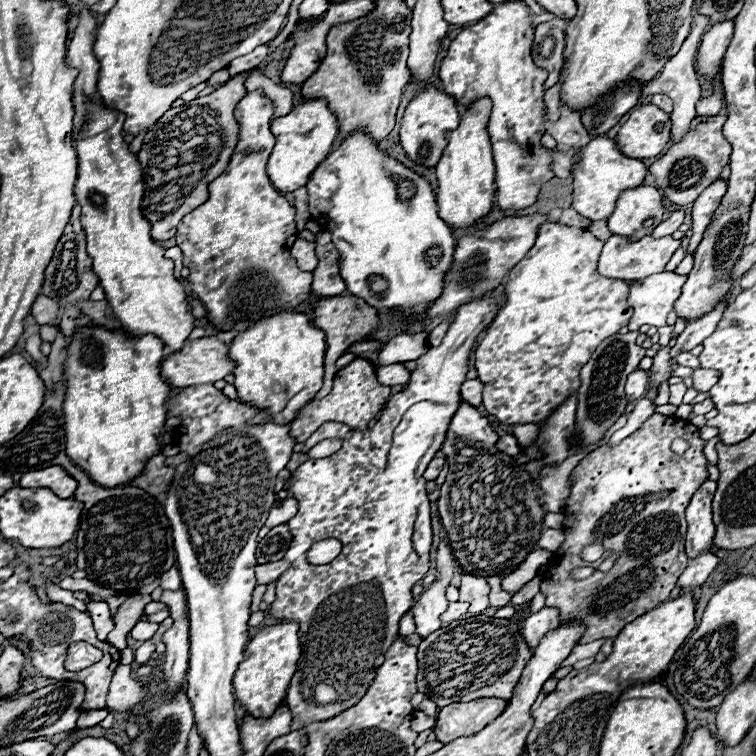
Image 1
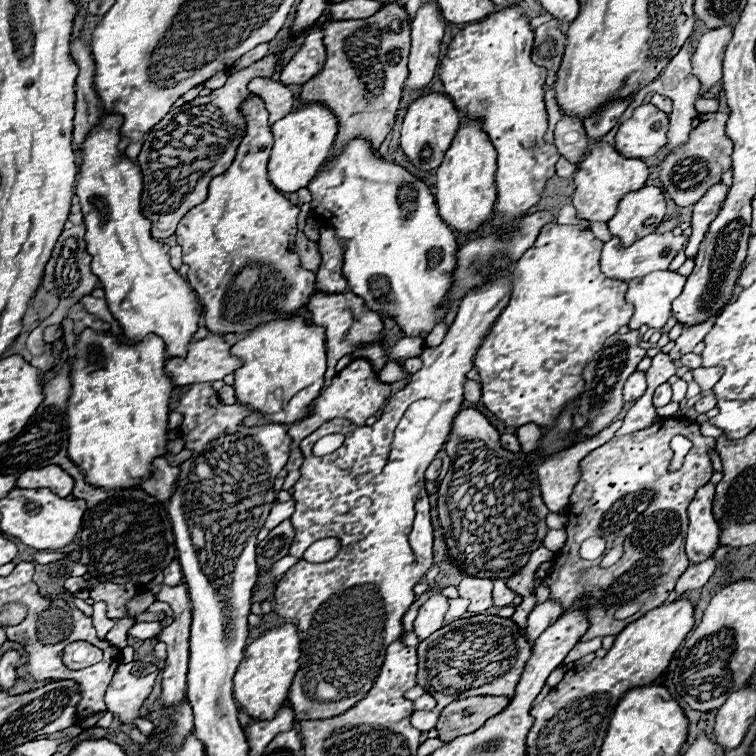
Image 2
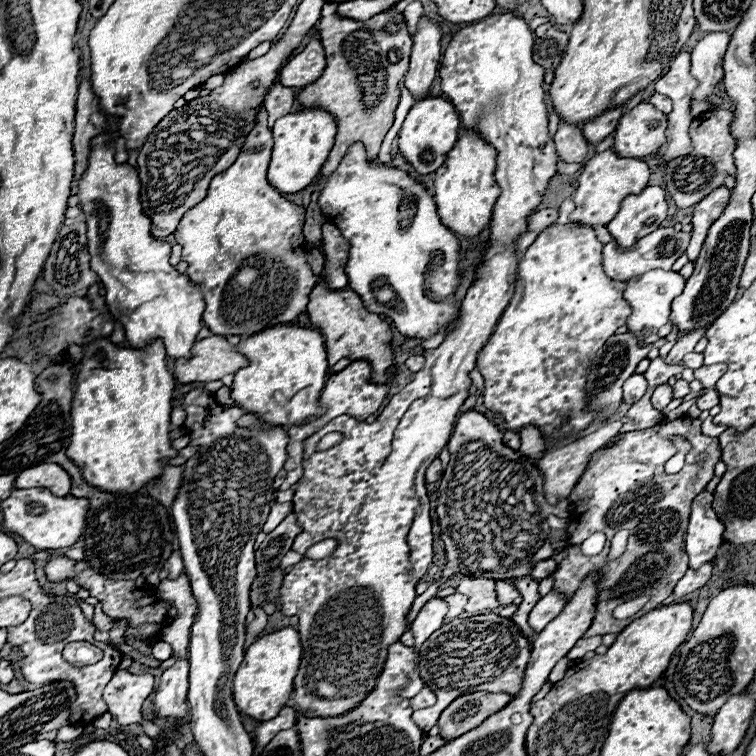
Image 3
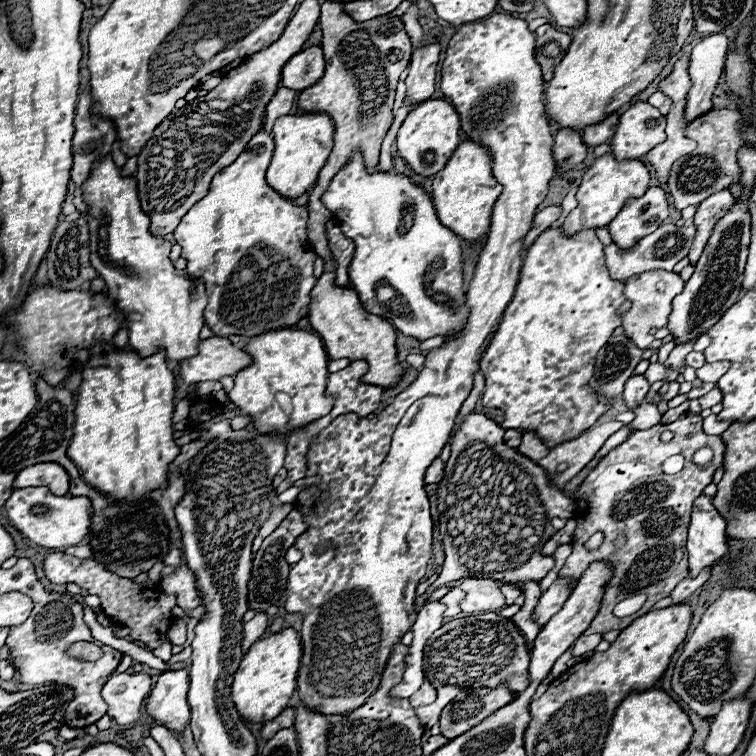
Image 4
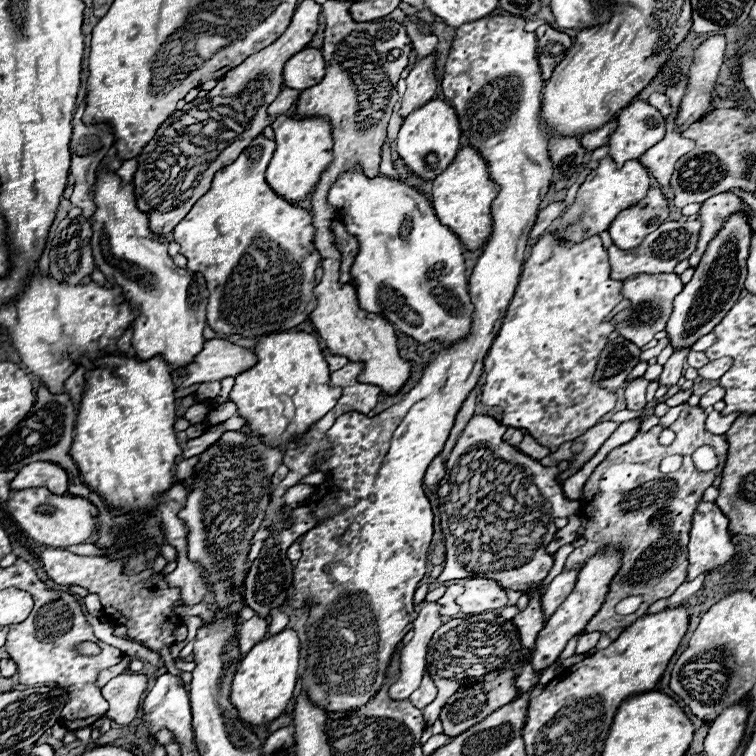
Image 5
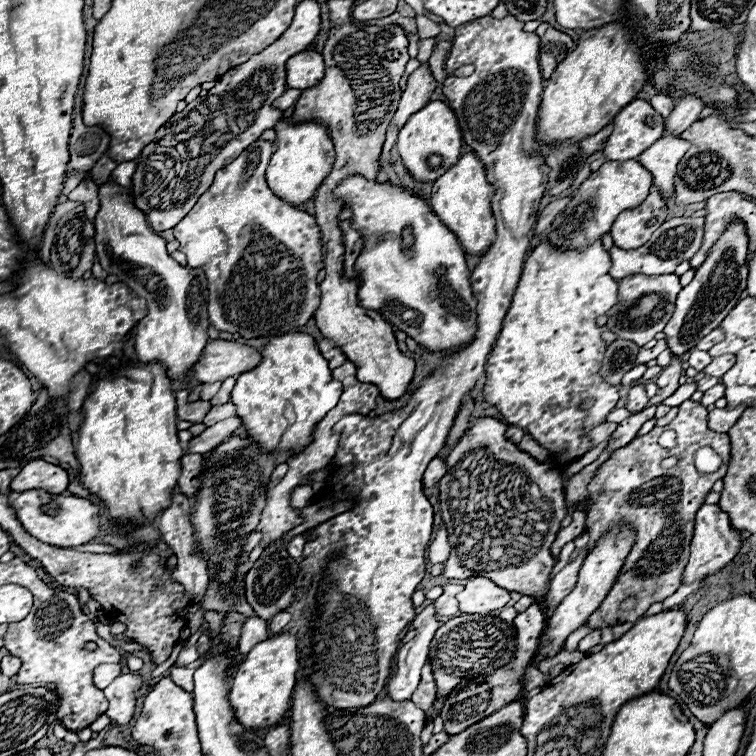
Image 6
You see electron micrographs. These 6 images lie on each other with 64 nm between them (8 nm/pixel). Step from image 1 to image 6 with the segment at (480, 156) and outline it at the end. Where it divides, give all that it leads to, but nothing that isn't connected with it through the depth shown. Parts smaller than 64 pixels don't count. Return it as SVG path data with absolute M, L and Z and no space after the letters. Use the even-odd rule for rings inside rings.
M474 152L462 154L458 162L446 174L442 174L432 186L432 196L430 196L432 210L458 236L460 244L468 254L482 254L492 244L492 238L496 238L494 218L490 210L490 200L494 196L494 190L496 188L486 182L484 164L478 160Z

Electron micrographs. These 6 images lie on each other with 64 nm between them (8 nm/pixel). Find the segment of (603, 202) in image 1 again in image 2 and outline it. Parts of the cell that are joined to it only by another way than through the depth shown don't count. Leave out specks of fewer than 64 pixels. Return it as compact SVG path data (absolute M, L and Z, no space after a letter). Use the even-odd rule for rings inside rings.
M594 142L592 150L584 156L584 160L578 164L578 170L574 172L576 192L574 192L572 204L578 210L578 216L582 220L608 222L608 218L612 218L612 214L618 208L618 200L624 194L642 188L648 174L650 174L648 166L642 160L624 158L616 152L614 146L610 146L606 142Z

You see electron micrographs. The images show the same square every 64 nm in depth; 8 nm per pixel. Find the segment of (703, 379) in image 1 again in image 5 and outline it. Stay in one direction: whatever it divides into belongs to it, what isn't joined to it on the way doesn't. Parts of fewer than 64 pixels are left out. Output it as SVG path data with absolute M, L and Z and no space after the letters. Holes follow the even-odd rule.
M720 358L720 360L712 360L712 362L708 362L706 366L702 366L702 368L698 370L698 374L700 374L704 380L718 380L730 366L732 366L732 358Z

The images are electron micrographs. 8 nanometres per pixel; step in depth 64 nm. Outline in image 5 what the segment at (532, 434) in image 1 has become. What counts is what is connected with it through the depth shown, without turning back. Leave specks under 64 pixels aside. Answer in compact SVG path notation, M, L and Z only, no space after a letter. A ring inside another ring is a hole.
M526 434L524 436L524 440L522 440L522 444L518 446L518 450L520 452L524 452L526 456L530 456L530 458L534 458L534 460L542 460L544 456L548 456L550 454L550 450L546 448L546 446L540 446L530 434Z

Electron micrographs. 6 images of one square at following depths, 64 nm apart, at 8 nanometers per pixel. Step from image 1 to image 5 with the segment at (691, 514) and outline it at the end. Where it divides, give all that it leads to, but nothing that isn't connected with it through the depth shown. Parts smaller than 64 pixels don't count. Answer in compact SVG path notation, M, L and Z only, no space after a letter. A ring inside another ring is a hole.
M700 500L692 520L688 554L688 580L694 580L702 572L714 570L716 566L722 566L734 556L732 534L728 532L728 518L714 502Z

